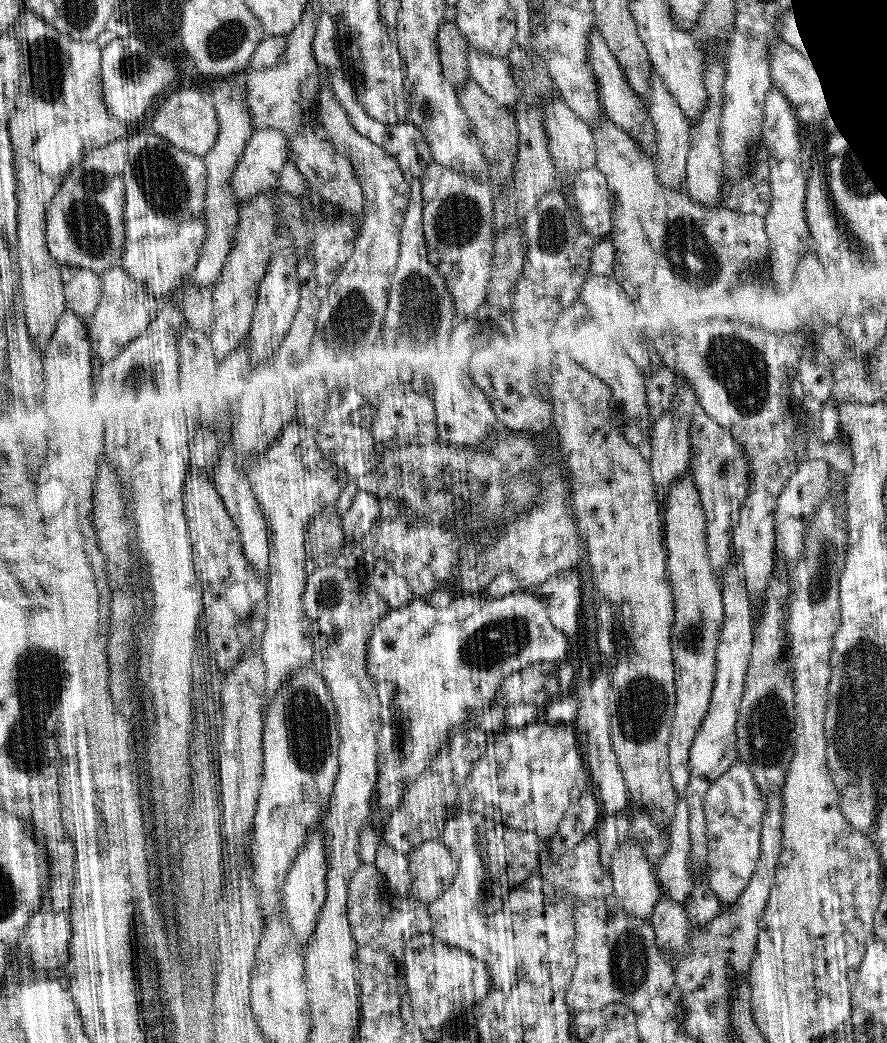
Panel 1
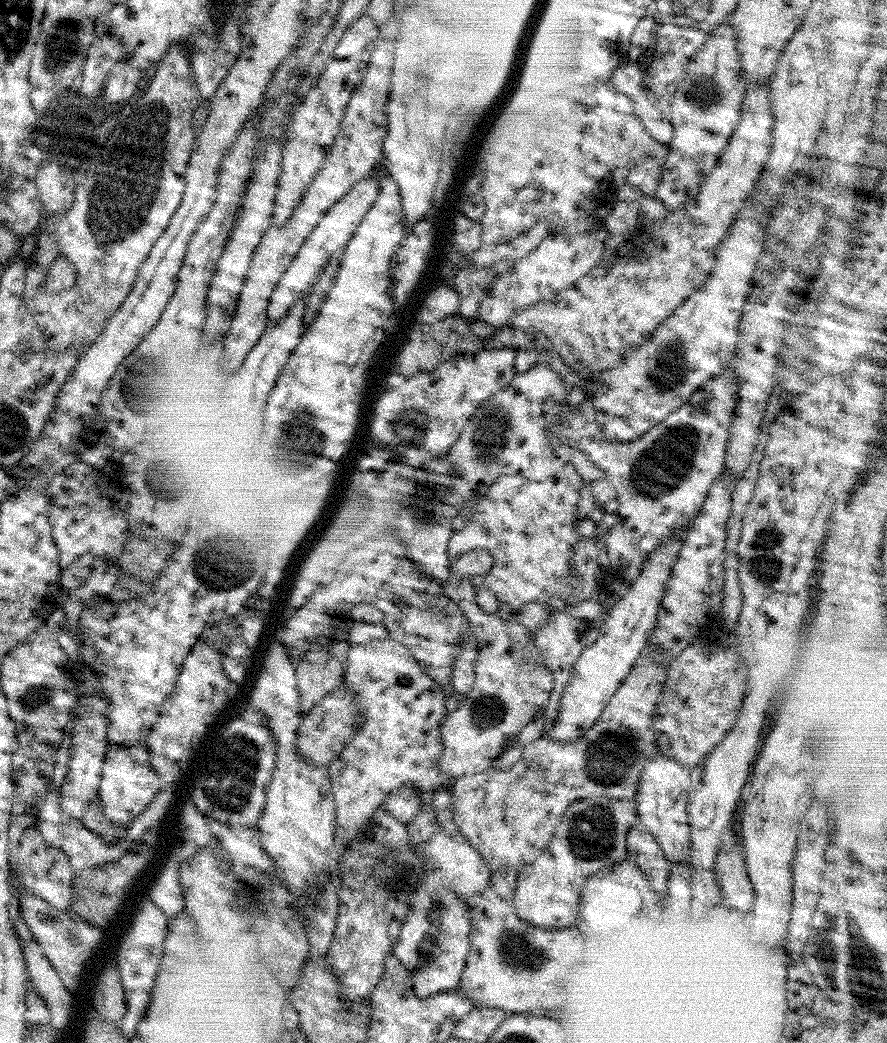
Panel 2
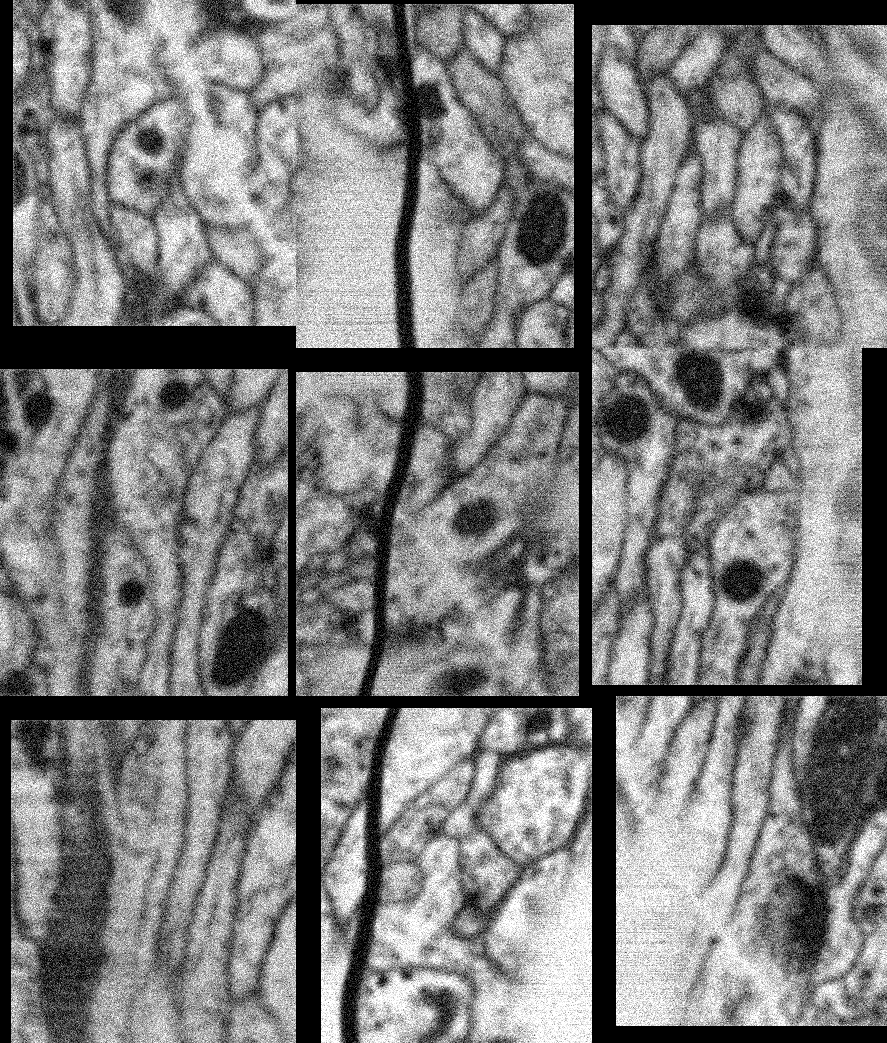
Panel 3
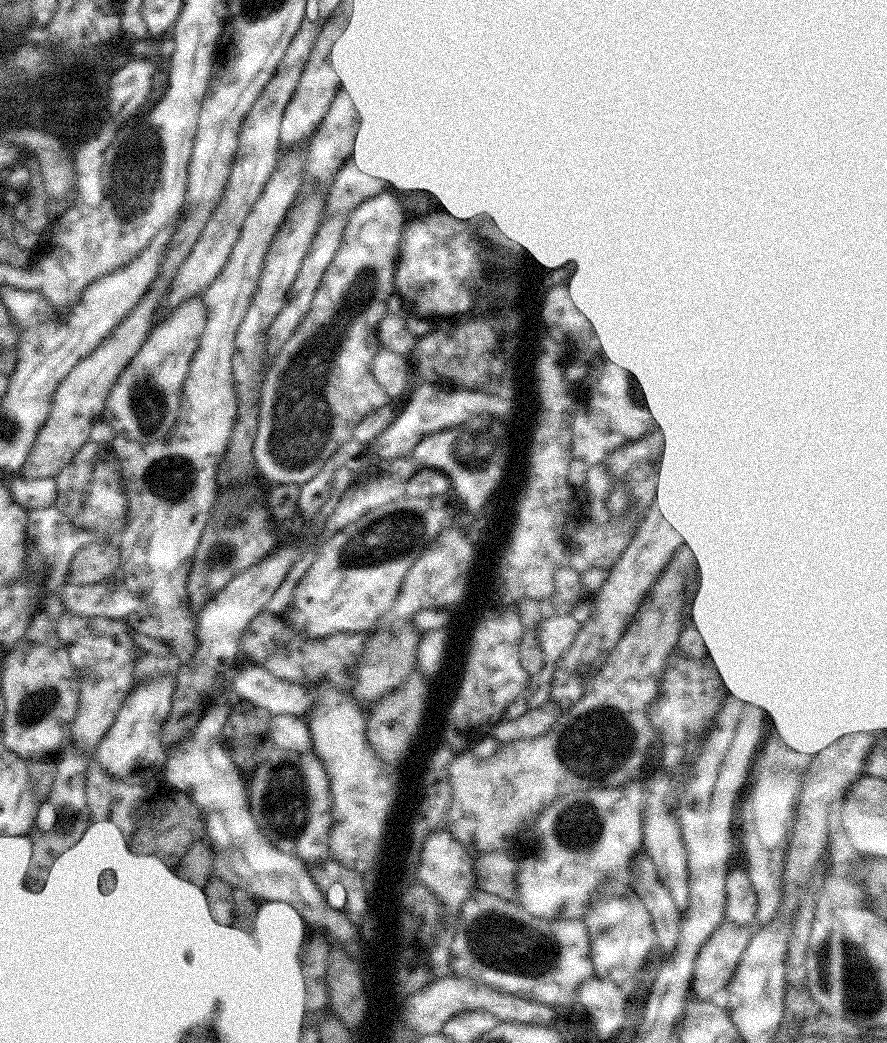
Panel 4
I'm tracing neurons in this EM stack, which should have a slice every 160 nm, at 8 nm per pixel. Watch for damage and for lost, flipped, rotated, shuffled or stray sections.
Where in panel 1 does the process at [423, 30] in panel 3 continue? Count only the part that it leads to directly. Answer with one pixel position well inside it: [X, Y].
[452, 49]

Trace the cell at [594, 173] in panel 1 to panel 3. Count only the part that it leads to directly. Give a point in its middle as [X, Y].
[540, 162]

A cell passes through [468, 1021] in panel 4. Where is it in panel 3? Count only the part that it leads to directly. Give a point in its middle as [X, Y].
[304, 21]

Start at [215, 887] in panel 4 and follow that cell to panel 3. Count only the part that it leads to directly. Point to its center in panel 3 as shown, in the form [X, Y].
[621, 152]

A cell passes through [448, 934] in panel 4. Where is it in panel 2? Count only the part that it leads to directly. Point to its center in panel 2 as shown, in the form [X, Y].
[439, 916]

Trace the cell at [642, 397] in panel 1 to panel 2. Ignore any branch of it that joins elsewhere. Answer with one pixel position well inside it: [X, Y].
[296, 831]

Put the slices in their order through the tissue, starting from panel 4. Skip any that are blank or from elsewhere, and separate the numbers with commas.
4, 2, 3, 1

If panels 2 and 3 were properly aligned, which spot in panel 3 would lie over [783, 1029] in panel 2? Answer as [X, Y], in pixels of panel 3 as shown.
[35, 78]

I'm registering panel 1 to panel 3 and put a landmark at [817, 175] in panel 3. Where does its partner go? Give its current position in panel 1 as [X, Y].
[791, 132]

